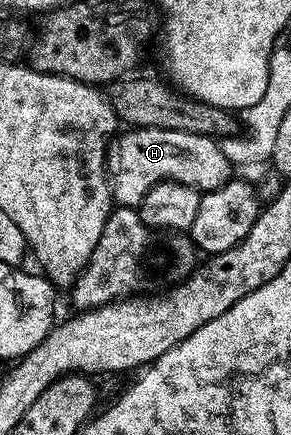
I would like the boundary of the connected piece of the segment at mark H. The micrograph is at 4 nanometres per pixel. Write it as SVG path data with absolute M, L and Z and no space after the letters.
M137 128L123 130L117 139L118 152L112 155L112 199L120 207L137 208L148 189L158 183L183 183L205 193L223 187L232 177L232 164L212 137L168 129Z

